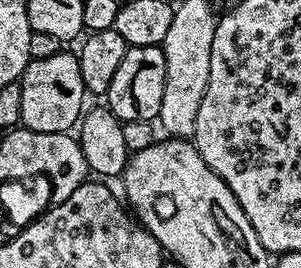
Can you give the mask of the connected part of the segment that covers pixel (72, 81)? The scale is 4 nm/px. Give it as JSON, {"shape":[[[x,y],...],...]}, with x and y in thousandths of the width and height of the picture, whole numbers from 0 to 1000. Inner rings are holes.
{"shape":[[[203,187],[166,216],[103,220],[60,306],[73,321],[66,463],[76,474],[130,493],[226,493],[256,474],[286,403],[262,205],[239,198],[236,209],[223,187]]]}

